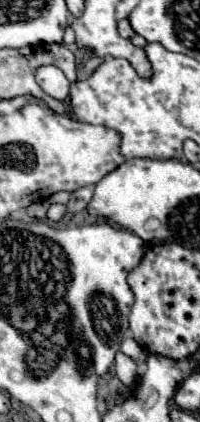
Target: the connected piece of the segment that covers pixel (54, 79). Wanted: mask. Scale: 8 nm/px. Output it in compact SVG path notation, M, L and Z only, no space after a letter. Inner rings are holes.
M41 65L35 71L35 79L41 85L41 89L45 93L49 93L51 97L65 101L69 97L69 79L65 77L65 73L61 73L61 69L57 69L55 65Z

